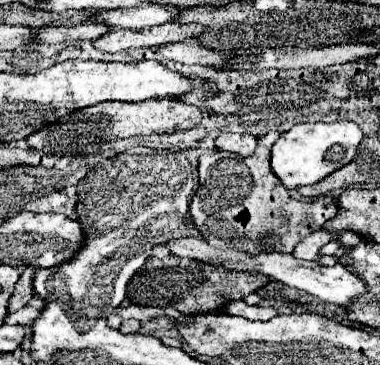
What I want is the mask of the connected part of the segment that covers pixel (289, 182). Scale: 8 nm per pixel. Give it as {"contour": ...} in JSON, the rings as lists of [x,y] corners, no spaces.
{"contour":[[[354,121],[294,125],[290,131],[282,133],[278,141],[272,145],[272,171],[278,175],[278,179],[286,189],[318,183],[326,175],[350,163],[362,139],[364,139],[364,133]]]}

